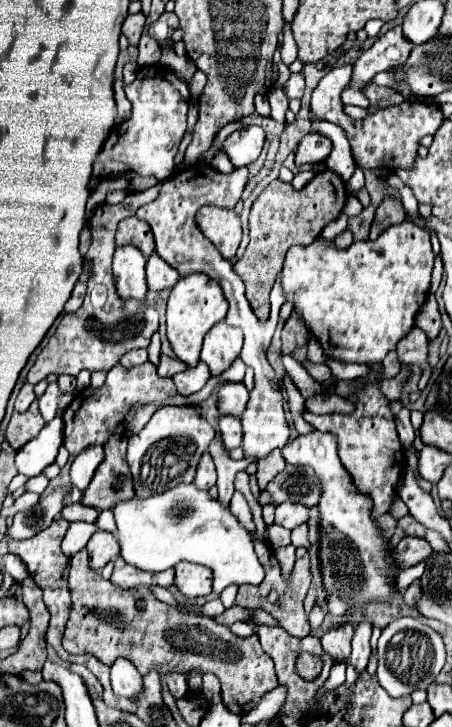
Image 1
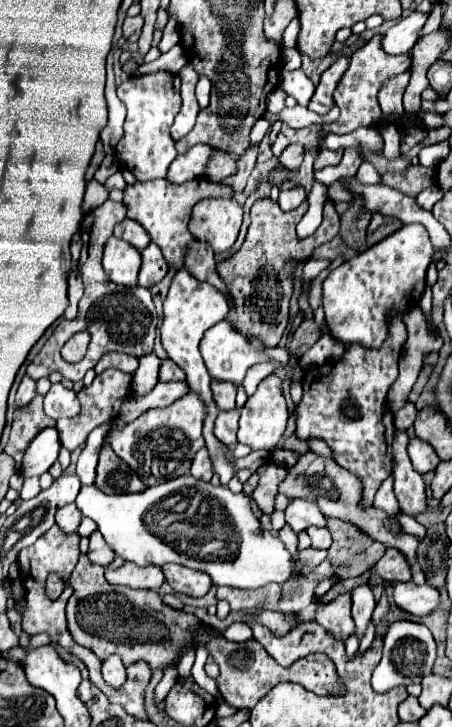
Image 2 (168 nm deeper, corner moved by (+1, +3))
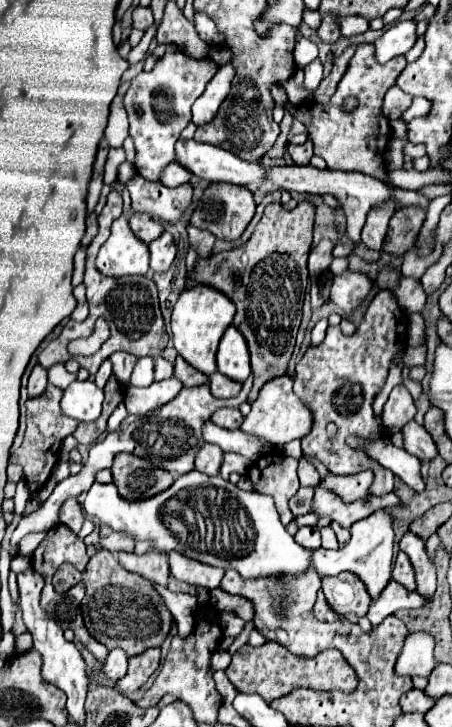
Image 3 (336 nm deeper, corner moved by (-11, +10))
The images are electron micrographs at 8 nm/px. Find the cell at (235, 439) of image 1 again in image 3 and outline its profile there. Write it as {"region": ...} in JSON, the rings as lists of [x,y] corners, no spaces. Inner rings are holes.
{"region":[[[220,408],[214,416],[212,416],[212,422],[216,426],[222,426],[222,428],[228,428],[228,430],[238,430],[244,422],[244,416],[238,408]]]}

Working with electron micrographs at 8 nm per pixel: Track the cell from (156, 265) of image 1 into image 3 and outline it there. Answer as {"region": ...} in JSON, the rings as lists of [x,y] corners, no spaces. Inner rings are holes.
{"region":[[[164,232],[160,238],[156,238],[152,244],[148,244],[150,248],[150,268],[152,272],[166,272],[176,256],[176,246],[172,240],[170,232]]]}

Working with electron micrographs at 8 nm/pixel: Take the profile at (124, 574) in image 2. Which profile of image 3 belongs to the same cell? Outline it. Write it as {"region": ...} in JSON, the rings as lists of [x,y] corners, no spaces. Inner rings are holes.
{"region":[[[120,552],[118,560],[128,572],[140,574],[140,576],[144,576],[146,580],[150,580],[154,584],[168,586],[170,570],[168,570],[168,558],[166,558],[164,552],[146,552],[142,556]]]}

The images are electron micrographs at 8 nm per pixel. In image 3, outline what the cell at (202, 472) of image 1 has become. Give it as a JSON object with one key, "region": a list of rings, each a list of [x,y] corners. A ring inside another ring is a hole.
{"region":[[[204,444],[200,448],[200,452],[196,454],[196,470],[210,474],[210,476],[216,476],[222,466],[222,456],[224,456],[224,452],[220,450],[220,446]]]}

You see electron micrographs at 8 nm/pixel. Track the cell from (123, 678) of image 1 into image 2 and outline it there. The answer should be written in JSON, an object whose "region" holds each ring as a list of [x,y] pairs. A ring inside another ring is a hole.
{"region":[[[110,655],[102,661],[102,677],[112,687],[120,687],[126,681],[126,667],[122,665],[120,657]]]}

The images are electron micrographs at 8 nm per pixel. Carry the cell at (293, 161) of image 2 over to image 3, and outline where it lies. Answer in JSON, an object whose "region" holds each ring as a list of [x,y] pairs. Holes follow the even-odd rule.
{"region":[[[308,140],[308,142],[304,142],[304,144],[300,144],[300,146],[296,146],[296,144],[288,144],[288,152],[290,152],[290,156],[292,156],[292,160],[294,160],[294,164],[310,164],[310,158],[312,158],[312,140]]]}

